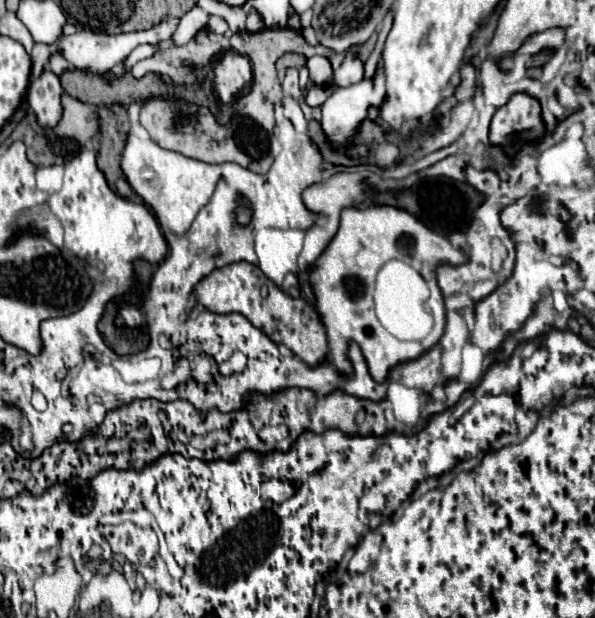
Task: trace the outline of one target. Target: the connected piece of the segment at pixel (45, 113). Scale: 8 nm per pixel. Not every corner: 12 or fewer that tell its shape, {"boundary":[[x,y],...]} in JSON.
{"boundary":[[45,68],[31,84],[27,102],[41,128],[59,124],[63,88]]}

